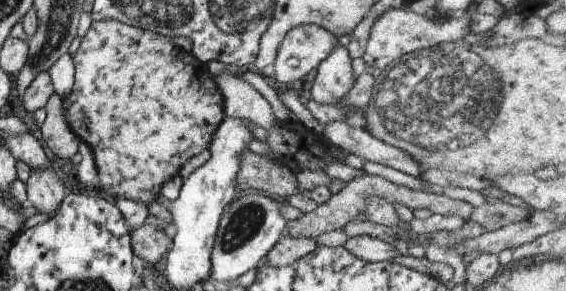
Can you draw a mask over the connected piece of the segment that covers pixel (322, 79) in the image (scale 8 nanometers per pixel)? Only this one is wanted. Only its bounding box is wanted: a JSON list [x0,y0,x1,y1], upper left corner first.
[307,46,355,104]

